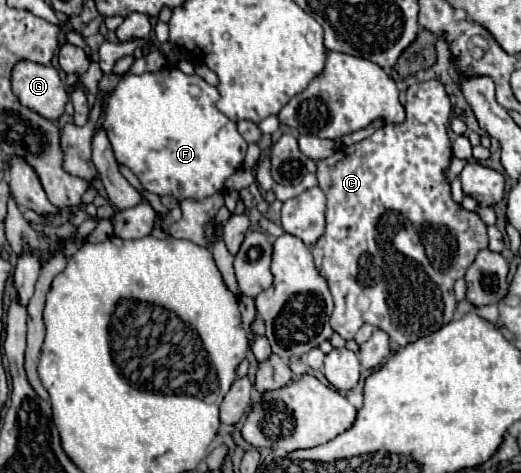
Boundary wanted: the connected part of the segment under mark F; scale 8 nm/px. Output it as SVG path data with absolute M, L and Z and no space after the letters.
M161 68L161 70L157 70L157 72L147 72L147 74L139 74L139 76L127 74L127 76L117 84L117 88L111 92L111 98L109 98L109 104L107 104L107 110L105 110L105 122L103 122L103 128L107 130L107 138L109 138L111 146L113 146L115 160L117 160L119 164L127 166L127 168L139 178L141 186L143 186L145 190L157 194L157 196L169 194L169 196L173 196L173 198L177 198L177 200L181 202L181 200L187 200L187 198L191 198L191 200L203 200L203 198L207 198L207 196L213 196L215 192L223 192L227 178L229 178L235 170L239 170L241 164L243 164L243 158L245 158L245 152L247 152L247 142L245 142L245 140L241 138L241 134L237 132L237 124L235 124L233 120L229 120L229 118L217 108L217 100L219 100L219 92L217 92L215 86L207 84L203 78L199 78L199 76L195 76L195 74L193 74L193 76L187 76L187 74L183 74L179 68Z

